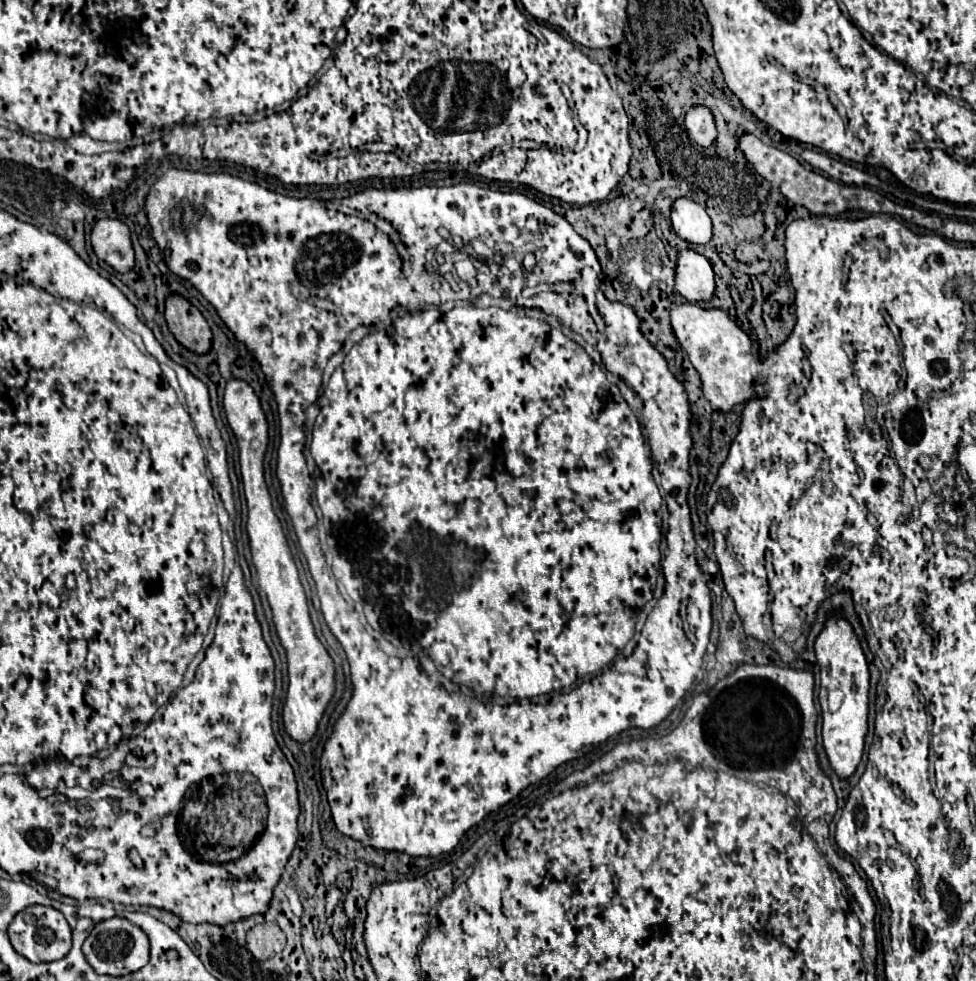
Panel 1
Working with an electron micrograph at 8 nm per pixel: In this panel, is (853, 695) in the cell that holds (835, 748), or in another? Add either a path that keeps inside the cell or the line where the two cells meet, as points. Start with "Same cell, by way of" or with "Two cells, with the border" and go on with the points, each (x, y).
Same cell, by way of (834, 748), (837, 734), (851, 706)

